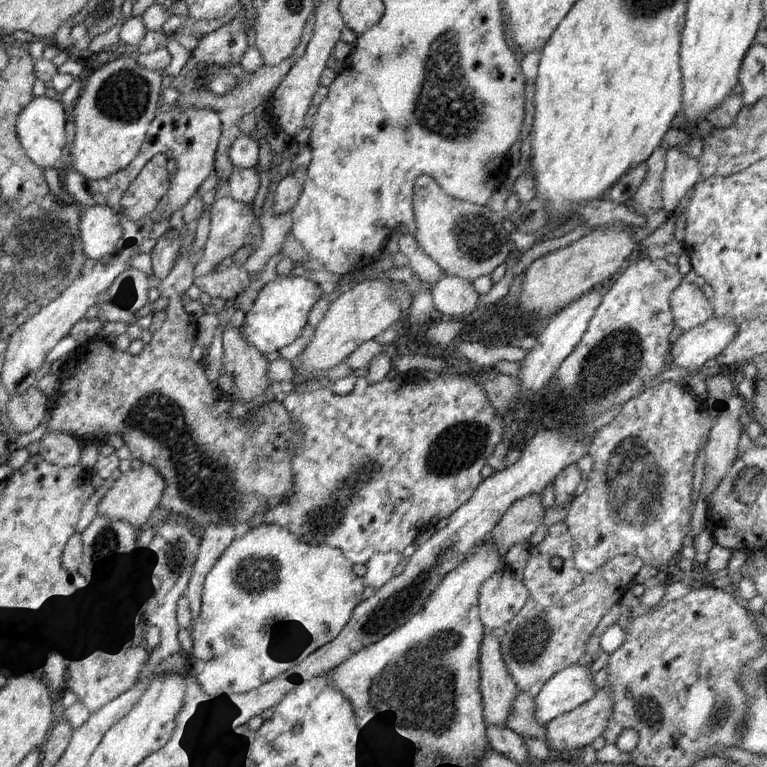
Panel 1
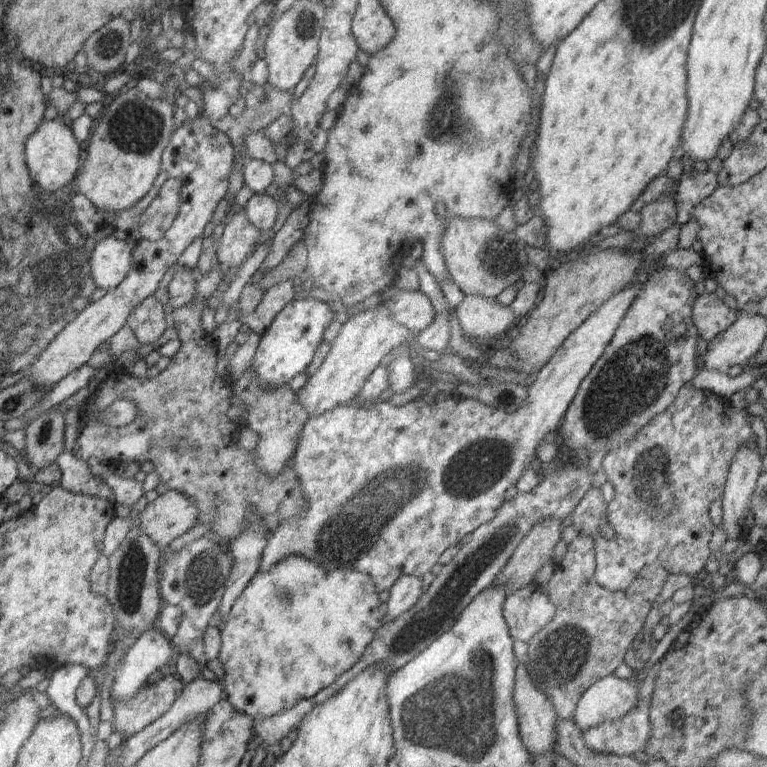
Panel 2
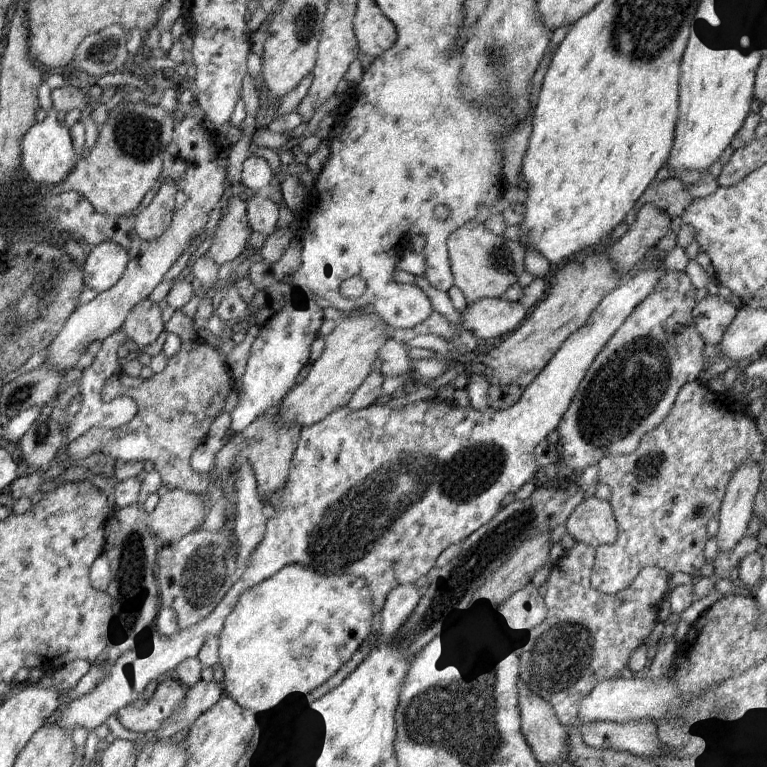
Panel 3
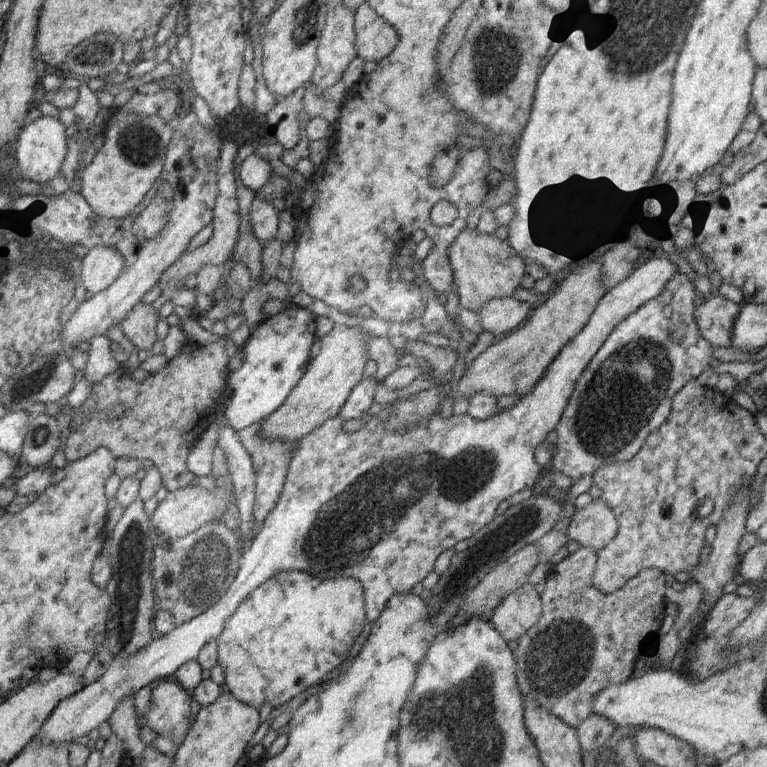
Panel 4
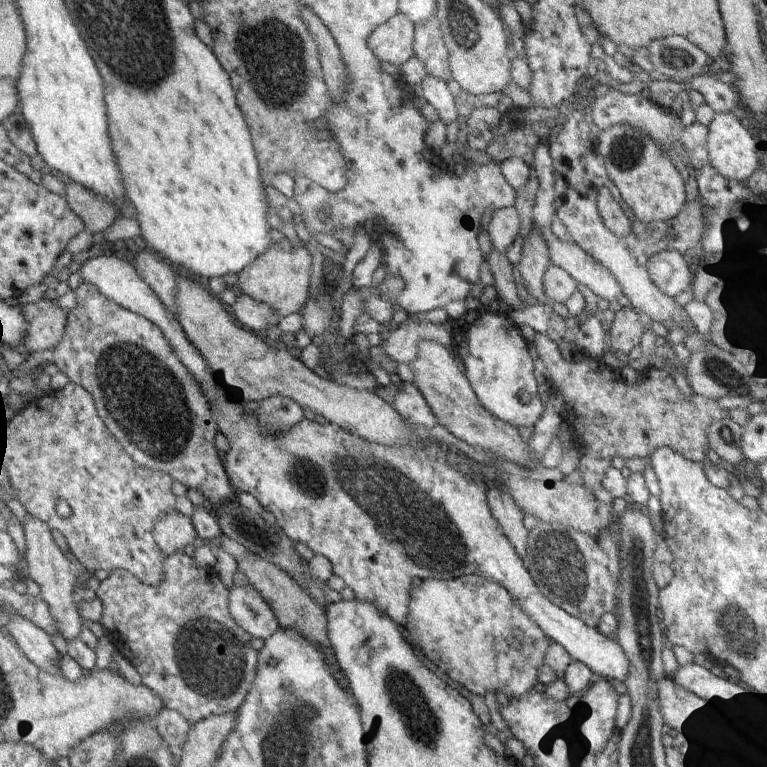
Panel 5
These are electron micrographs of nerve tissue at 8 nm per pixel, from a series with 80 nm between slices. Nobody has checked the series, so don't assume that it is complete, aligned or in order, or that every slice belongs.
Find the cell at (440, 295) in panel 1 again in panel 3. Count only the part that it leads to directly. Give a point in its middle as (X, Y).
(489, 318)

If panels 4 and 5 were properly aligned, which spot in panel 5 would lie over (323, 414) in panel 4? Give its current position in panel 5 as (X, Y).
(443, 414)

